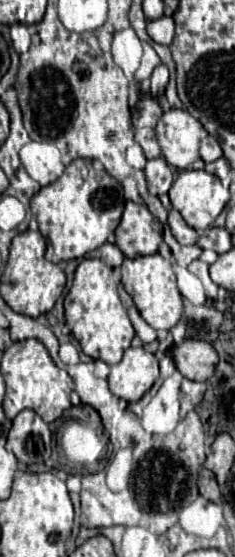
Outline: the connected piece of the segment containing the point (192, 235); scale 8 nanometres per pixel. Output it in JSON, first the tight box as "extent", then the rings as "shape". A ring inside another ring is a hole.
{"extent":[168,209,198,245],"shape":[[[170,209],[170,213],[168,213],[168,225],[172,229],[172,235],[178,239],[178,243],[182,243],[182,245],[194,245],[198,241],[198,231],[194,231],[192,227],[188,227],[186,221],[182,219],[182,215],[176,209]]]}

